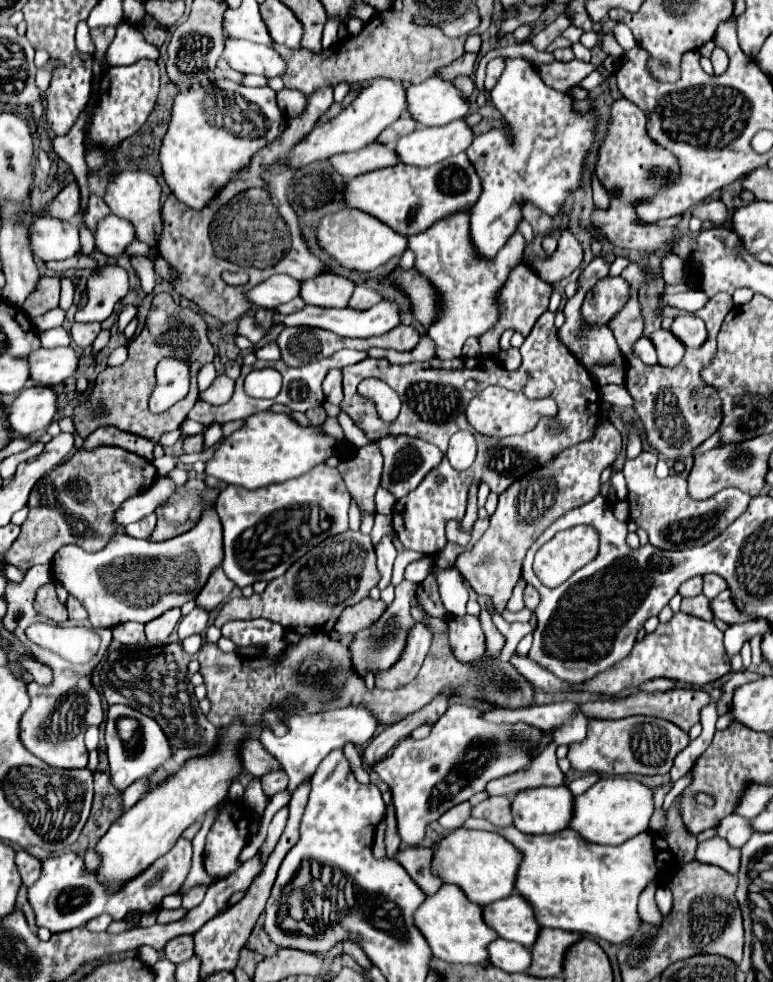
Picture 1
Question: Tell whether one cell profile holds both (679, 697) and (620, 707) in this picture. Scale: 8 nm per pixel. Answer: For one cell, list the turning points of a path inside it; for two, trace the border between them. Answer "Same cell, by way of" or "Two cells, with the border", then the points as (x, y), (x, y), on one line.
Same cell, by way of (675, 704)

